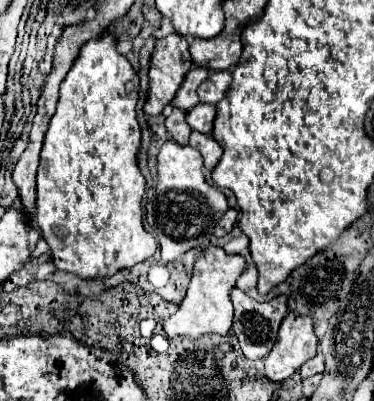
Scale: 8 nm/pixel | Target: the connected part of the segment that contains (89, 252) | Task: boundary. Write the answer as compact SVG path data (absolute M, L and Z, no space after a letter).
M103 32L83 44L75 64L61 84L57 112L45 132L41 164L37 170L37 224L47 240L53 262L59 270L81 278L113 276L117 270L131 268L153 258L157 250L155 236L143 228L141 198L145 176L141 174L137 154L141 150L141 126L135 106L139 102L139 76L131 62L117 52L117 38Z

